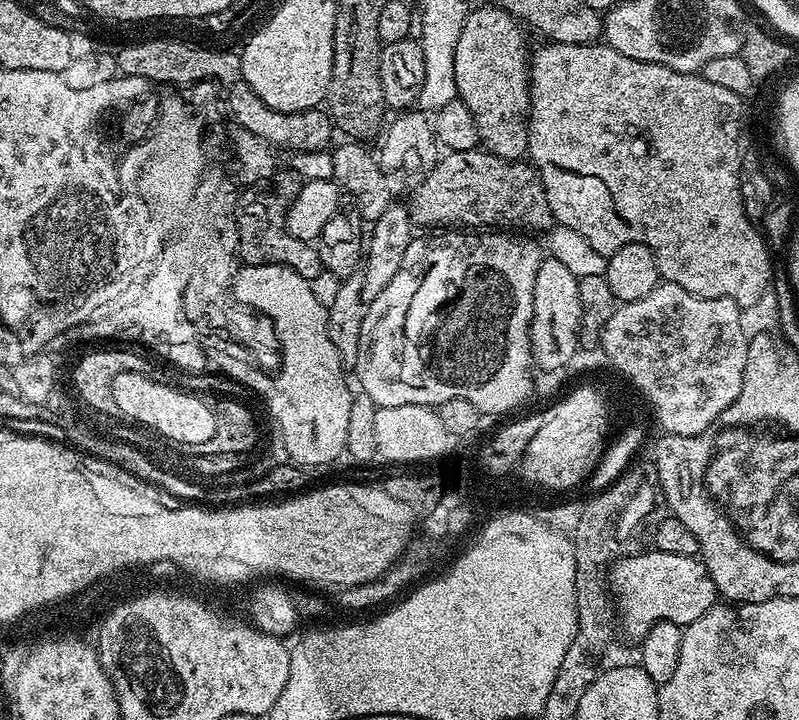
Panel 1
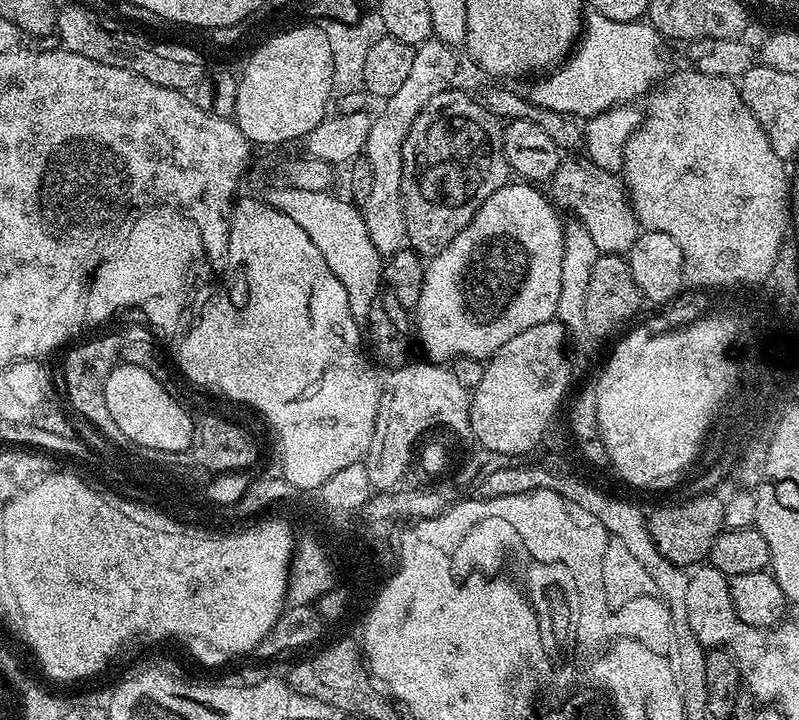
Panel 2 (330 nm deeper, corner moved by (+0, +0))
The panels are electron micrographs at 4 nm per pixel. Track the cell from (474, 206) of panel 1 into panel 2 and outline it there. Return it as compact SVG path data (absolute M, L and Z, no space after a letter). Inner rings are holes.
M564 158L556 171L555 184L555 203L561 209L569 208L571 215L582 226L586 226L586 230L590 230L590 238L594 238L594 246L601 254L618 256L631 250L642 229L628 200L624 181L619 175L608 173L589 162L579 164L576 160Z

